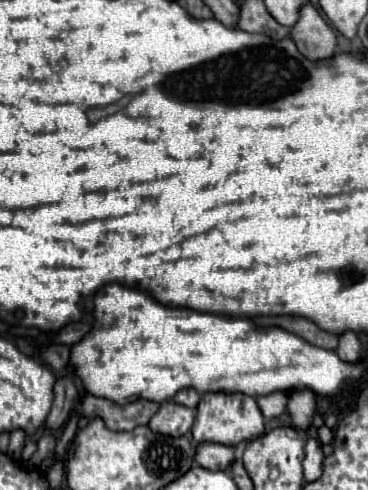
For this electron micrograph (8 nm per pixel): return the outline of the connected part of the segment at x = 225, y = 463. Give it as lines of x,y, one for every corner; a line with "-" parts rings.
204,442
196,446
194,458
206,470
226,470
230,468
230,462
234,460
234,448

